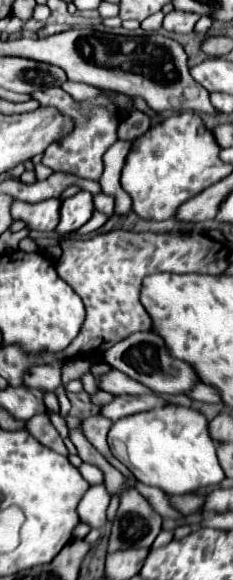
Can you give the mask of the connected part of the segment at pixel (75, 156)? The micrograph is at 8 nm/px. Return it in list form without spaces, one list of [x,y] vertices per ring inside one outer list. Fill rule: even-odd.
[[[48,87],[48,89],[36,91],[36,93],[32,93],[32,97],[34,97],[36,101],[40,101],[40,105],[44,105],[44,107],[46,107],[46,105],[52,105],[52,107],[60,109],[64,115],[72,117],[74,123],[76,123],[76,127],[74,127],[72,133],[68,133],[62,141],[52,143],[52,145],[44,151],[42,163],[44,163],[46,167],[50,167],[52,171],[72,173],[72,175],[78,175],[78,177],[82,177],[82,179],[94,179],[94,181],[98,181],[100,175],[102,175],[102,169],[104,169],[104,165],[102,165],[102,155],[104,155],[106,149],[118,139],[118,137],[116,137],[116,129],[118,129],[120,119],[118,119],[118,117],[112,117],[110,111],[106,111],[106,109],[102,109],[102,107],[92,109],[90,113],[84,113],[84,111],[76,105],[76,101],[74,101],[66,91],[62,91],[60,87]]]

